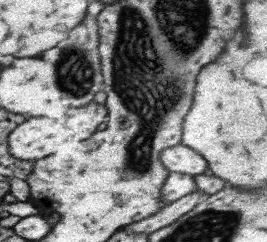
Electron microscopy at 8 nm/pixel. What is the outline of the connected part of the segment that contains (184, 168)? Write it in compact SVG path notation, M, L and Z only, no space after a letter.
M185 144L166 147L160 153L160 160L169 172L194 175L202 174L208 169L208 161L197 150Z

